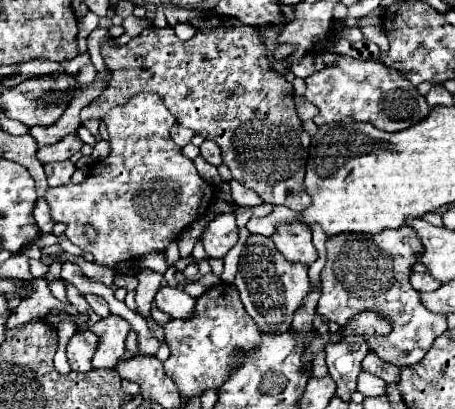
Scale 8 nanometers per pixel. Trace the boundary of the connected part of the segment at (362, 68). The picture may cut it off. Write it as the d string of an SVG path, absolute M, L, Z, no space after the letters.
M338 56L332 66L306 78L304 98L320 108L320 116L314 120L318 126L354 118L356 122L370 122L384 132L400 132L418 124L430 112L426 98L398 70L386 68L382 62L356 60L350 56Z

